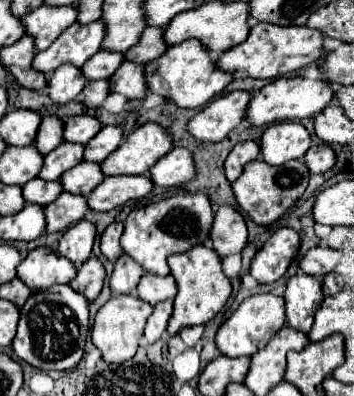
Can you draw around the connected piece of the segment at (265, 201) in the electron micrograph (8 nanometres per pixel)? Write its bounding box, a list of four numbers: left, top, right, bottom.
[233,160,309,226]

